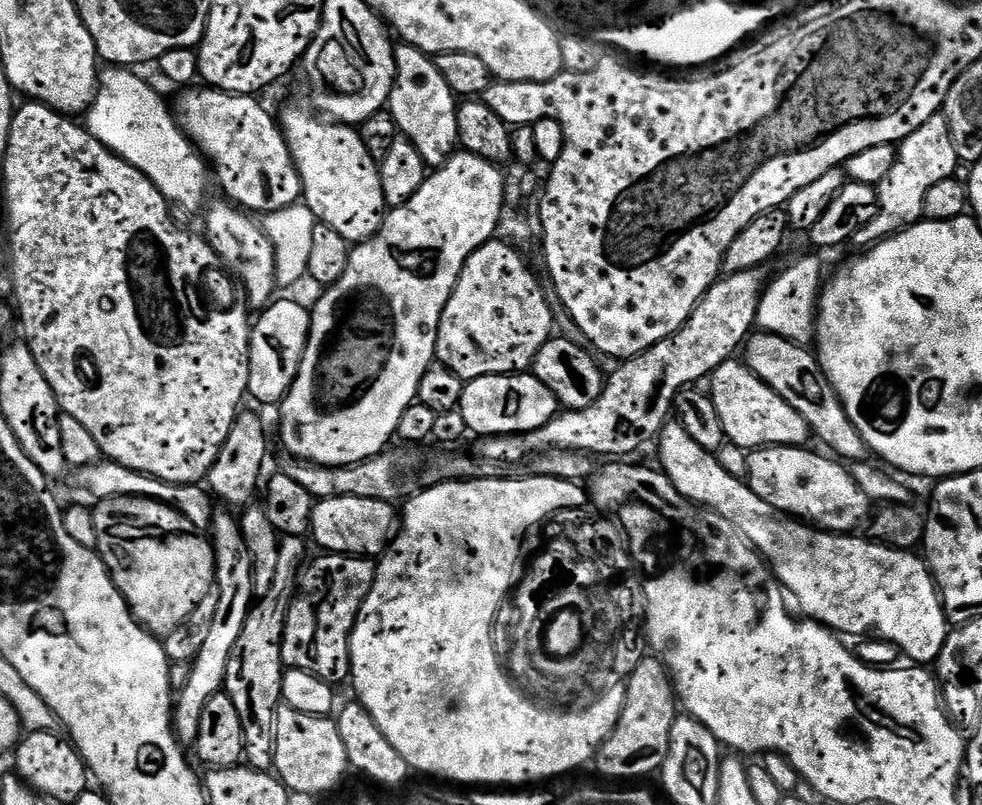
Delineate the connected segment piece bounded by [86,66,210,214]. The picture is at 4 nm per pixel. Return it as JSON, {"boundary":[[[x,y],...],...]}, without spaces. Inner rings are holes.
{"boundary":[[[131,67],[105,69],[99,73],[96,97],[86,113],[88,131],[111,152],[130,162],[130,166],[142,170],[171,203],[182,203],[191,214],[196,214],[200,207],[201,211],[209,199],[210,168],[176,123],[169,101],[167,104],[142,77],[135,76]]]}

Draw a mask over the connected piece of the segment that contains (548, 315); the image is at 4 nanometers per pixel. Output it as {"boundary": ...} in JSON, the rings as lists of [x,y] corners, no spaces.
{"boundary":[[[493,238],[484,244],[466,262],[446,306],[438,326],[436,360],[444,364],[465,382],[483,376],[510,376],[524,374],[531,369],[532,360],[554,335],[552,308],[540,280],[528,269],[524,256],[516,248]]]}

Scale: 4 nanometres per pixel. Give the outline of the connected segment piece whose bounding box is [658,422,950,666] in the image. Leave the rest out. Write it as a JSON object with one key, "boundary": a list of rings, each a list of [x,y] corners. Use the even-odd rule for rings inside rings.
{"boundary":[[[678,422],[665,424],[658,437],[659,444],[659,467],[676,487],[676,491],[693,504],[707,508],[709,512],[717,512],[745,535],[764,558],[772,575],[780,581],[781,588],[804,607],[805,617],[845,637],[877,636],[878,639],[901,648],[912,659],[909,661],[920,666],[931,665],[939,658],[950,631],[950,621],[944,612],[944,601],[940,598],[940,589],[936,587],[932,569],[915,551],[877,544],[871,538],[856,536],[860,534],[825,532],[811,523],[785,516],[783,512],[758,498],[758,494],[754,494],[754,490],[745,481],[734,478],[734,474],[726,474],[715,455],[698,446],[698,442],[694,442],[694,438],[690,438],[690,434],[686,434],[686,430]]]}

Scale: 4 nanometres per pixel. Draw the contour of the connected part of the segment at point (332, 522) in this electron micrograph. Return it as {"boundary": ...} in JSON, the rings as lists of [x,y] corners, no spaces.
{"boundary":[[[343,496],[316,500],[312,509],[311,539],[316,539],[328,554],[379,558],[384,555],[398,528],[398,512],[392,508],[395,507],[389,501],[374,498]]]}

